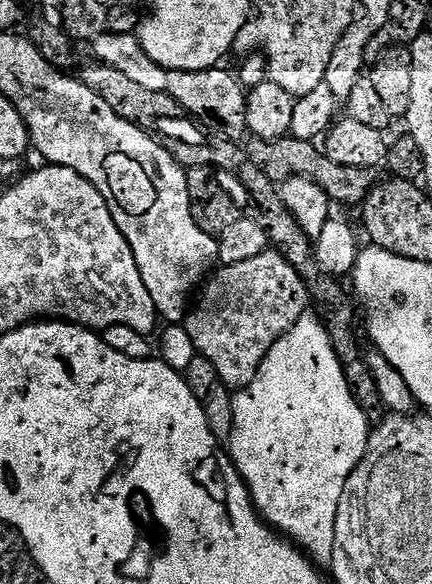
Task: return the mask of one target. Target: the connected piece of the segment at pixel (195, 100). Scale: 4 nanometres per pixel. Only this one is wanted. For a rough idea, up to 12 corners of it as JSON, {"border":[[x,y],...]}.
{"border":[[169,70],[166,92],[199,125],[247,136],[246,94],[233,72]]}

